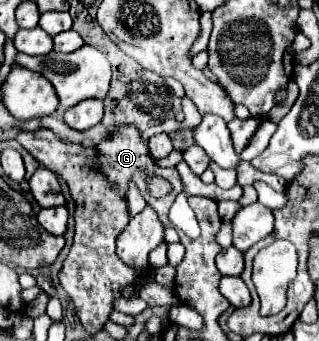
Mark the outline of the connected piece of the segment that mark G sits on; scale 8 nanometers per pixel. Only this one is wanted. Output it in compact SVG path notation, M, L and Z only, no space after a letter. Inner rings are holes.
M115 127L115 129L113 129L113 137L111 137L109 141L99 143L97 149L99 149L99 157L101 157L101 171L105 171L105 177L113 183L113 187L115 187L121 195L125 195L125 193L127 193L127 181L129 181L129 179L135 179L135 183L137 183L137 187L141 189L141 193L143 193L147 205L151 205L151 207L157 211L161 223L163 223L165 227L173 227L173 223L169 221L167 215L169 215L169 207L173 205L175 197L183 191L183 181L181 181L177 169L163 169L163 167L157 167L157 165L153 163L153 159L149 157L149 149L145 147L145 143L143 143L141 137L139 137L139 129L137 129L137 127ZM149 175L157 175L157 177L163 177L165 181L169 181L169 183L171 183L171 193L167 193L165 197L159 197L159 199L153 197L153 195L149 193L149 189L145 187L145 179L147 179Z

